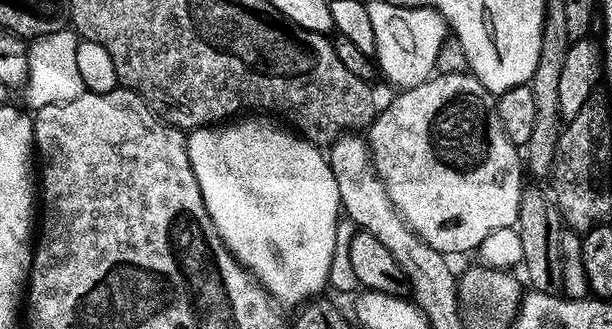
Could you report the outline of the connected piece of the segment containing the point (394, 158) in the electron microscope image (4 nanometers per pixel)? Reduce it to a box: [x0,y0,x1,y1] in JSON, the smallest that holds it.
[366,72,522,254]

